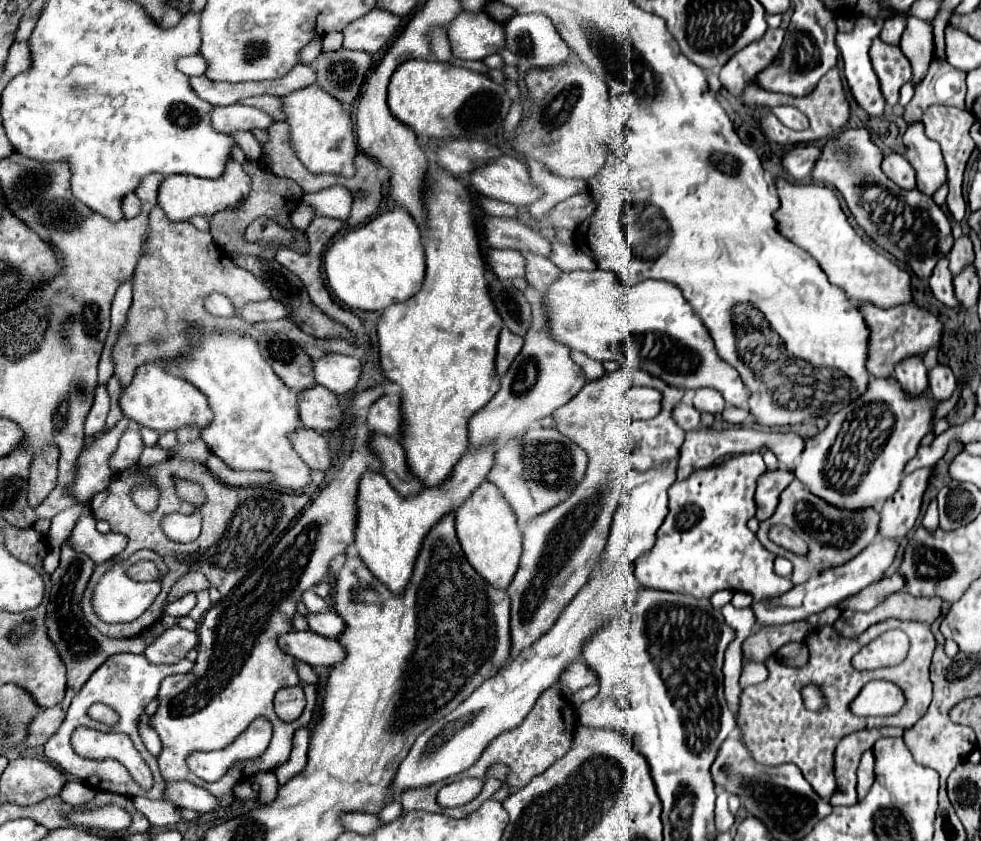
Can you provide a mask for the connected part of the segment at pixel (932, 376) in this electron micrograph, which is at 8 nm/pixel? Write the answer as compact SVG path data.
M936 364L930 372L928 372L928 380L930 380L930 392L936 400L948 400L948 396L952 396L954 388L956 388L956 376L952 372L950 366L946 364Z

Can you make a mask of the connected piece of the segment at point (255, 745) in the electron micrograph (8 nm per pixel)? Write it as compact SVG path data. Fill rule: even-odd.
M258 718L254 720L254 724L250 724L238 738L236 742L226 750L226 762L244 762L244 760L252 760L258 758L270 744L272 738L272 726L266 718Z

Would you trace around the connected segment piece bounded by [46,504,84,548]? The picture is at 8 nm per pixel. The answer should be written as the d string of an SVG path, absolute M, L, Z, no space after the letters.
M74 504L70 508L64 508L52 518L52 526L46 534L46 540L52 548L58 548L58 542L66 542L72 528L75 527L80 516L84 514L84 504Z

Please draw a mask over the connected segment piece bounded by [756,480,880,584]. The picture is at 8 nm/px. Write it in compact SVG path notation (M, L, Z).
M794 480L782 494L780 494L780 504L776 508L776 512L760 522L760 530L758 530L758 540L764 544L764 532L768 532L770 526L774 524L786 524L790 526L810 548L810 556L798 557L795 554L780 546L774 544L774 552L776 556L788 558L793 565L792 582L800 584L810 580L810 576L818 576L824 570L836 568L846 564L848 560L856 558L866 546L870 546L870 542L876 538L878 528L880 528L880 510L878 508L862 508L862 510L842 510L836 508L832 504L828 504L826 500L814 496L808 488L804 488L804 484L800 480Z

